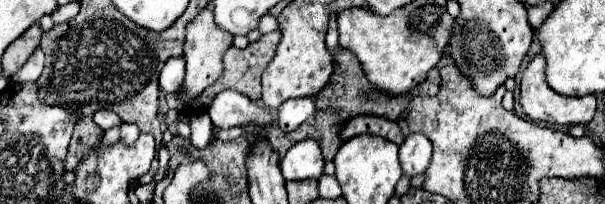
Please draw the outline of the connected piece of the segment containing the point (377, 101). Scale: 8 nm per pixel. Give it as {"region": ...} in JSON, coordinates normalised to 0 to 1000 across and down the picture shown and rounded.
{"region":[[[562,245],[559,284],[555,284],[555,333],[552,333],[552,363],[549,363],[542,422],[532,431],[526,451],[526,471],[522,471],[522,520],[526,520],[529,549],[519,578],[509,578],[502,608],[496,608],[489,637],[469,657],[469,667],[486,686],[486,696],[496,696],[496,686],[506,686],[506,676],[519,676],[529,706],[529,725],[532,725],[536,784],[542,794],[542,784],[552,775],[555,735],[565,706],[565,686],[559,667],[559,637],[562,637],[562,608],[572,598],[575,578],[582,578],[588,559],[615,559],[615,569],[635,569],[641,588],[655,588],[664,559],[664,539],[674,520],[681,461],[721,461],[724,441],[727,441],[727,363],[724,363],[724,333],[714,333],[707,353],[707,382],[694,422],[688,422],[681,451],[661,461],[661,471],[651,471],[651,480],[648,471],[635,471],[631,451],[625,451],[605,392],[592,284],[582,255],[575,255],[575,245]]]}

